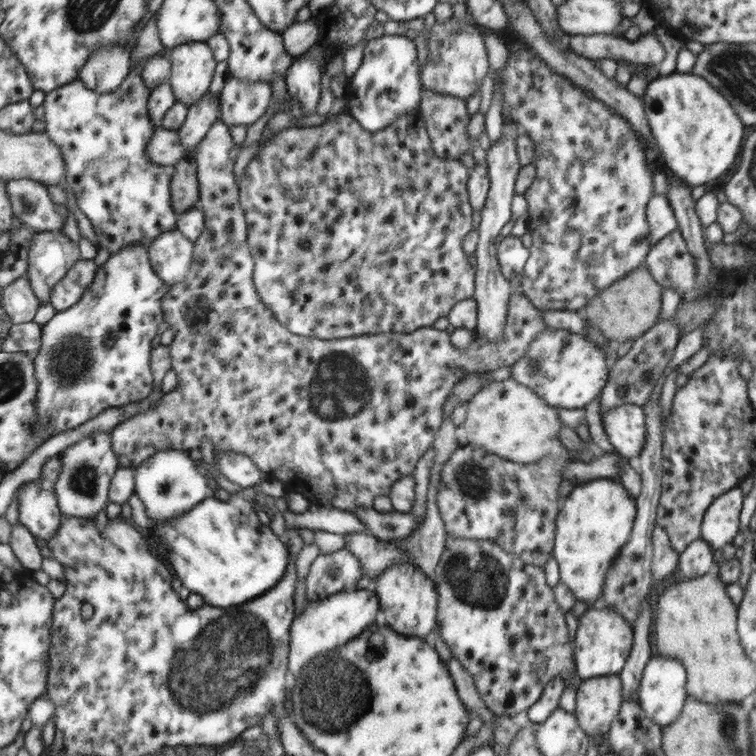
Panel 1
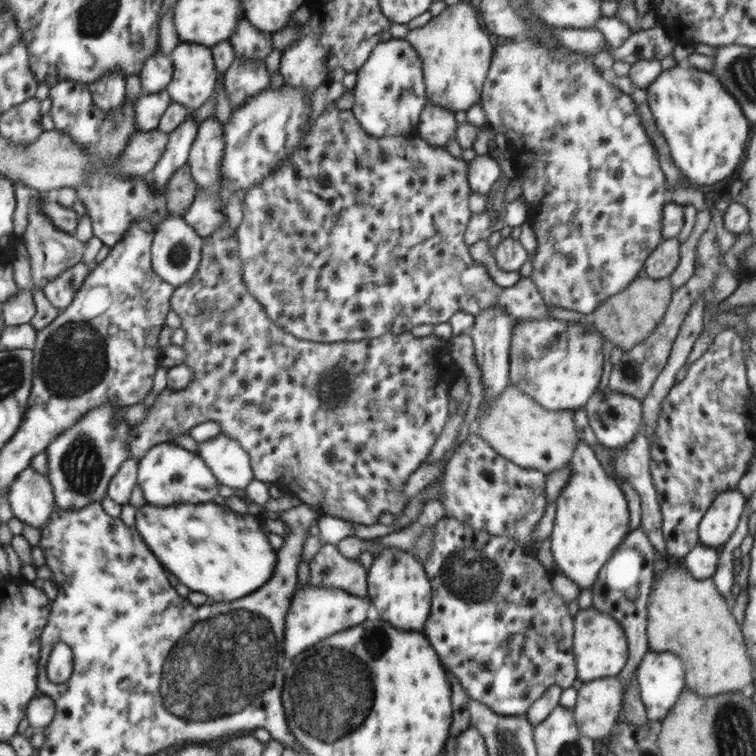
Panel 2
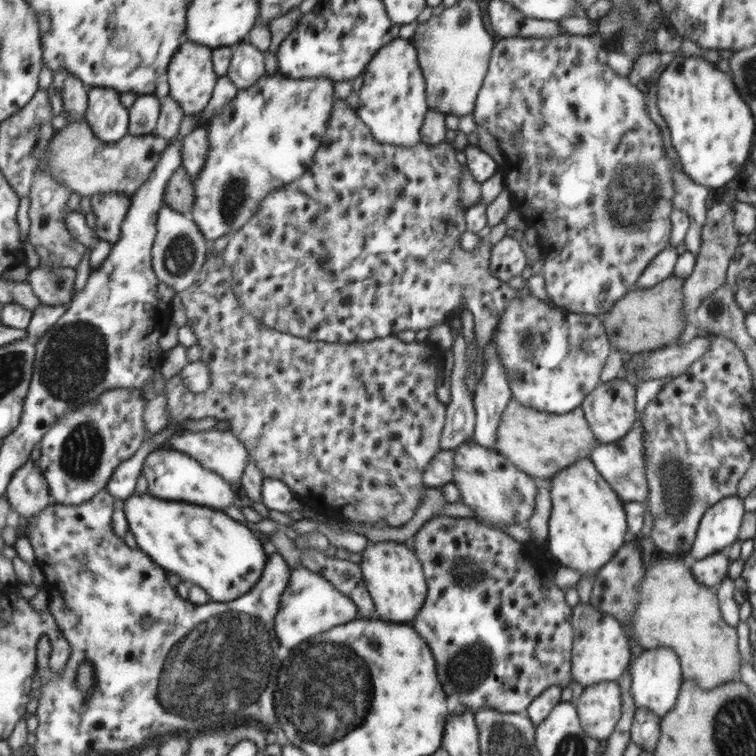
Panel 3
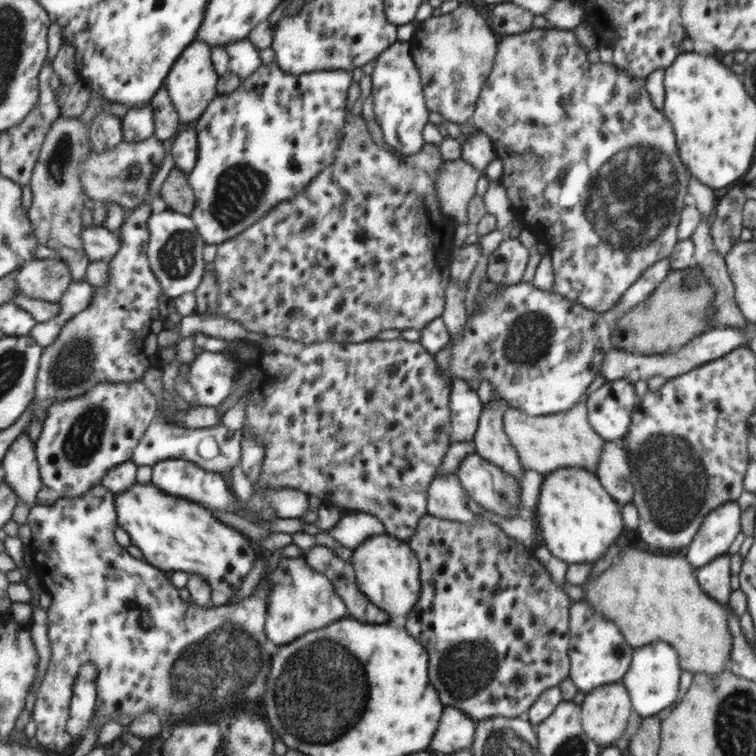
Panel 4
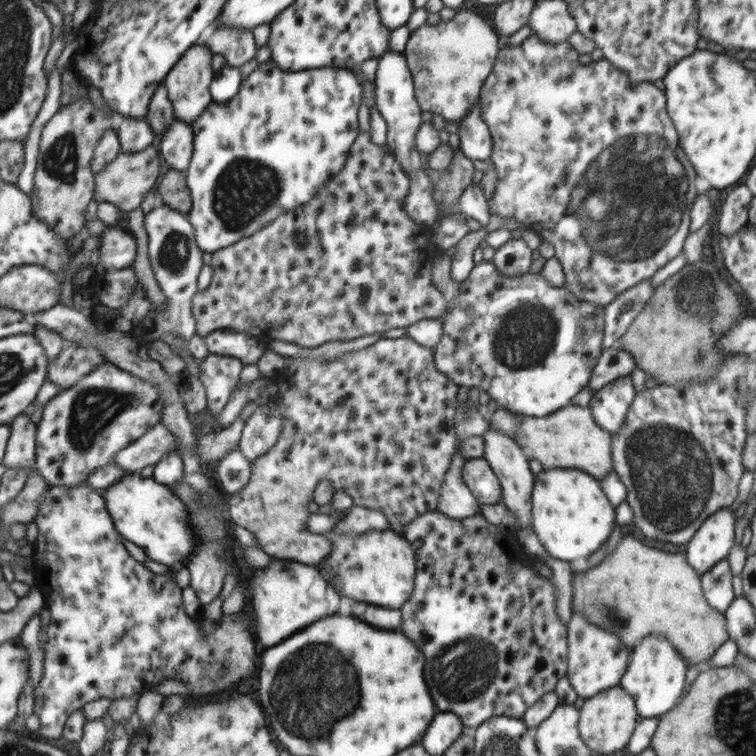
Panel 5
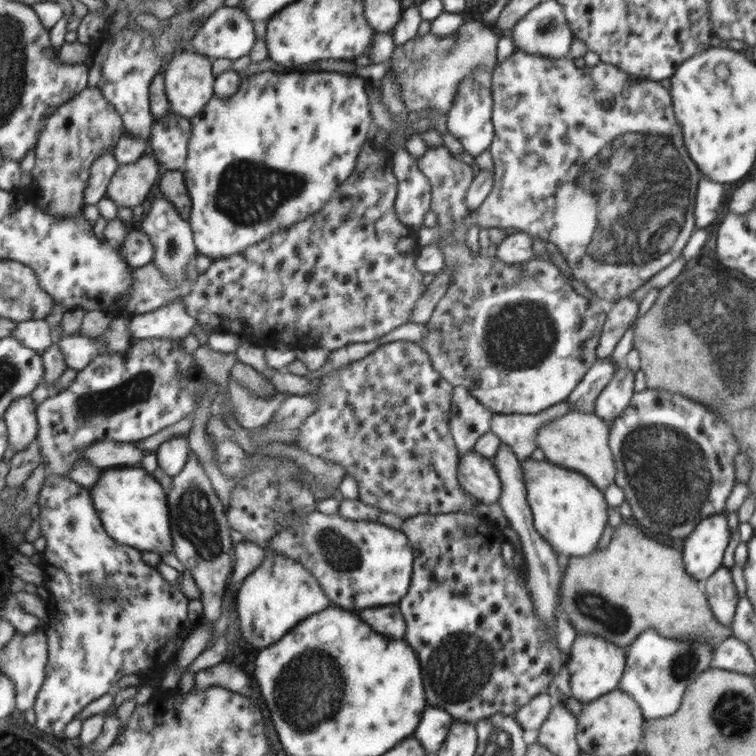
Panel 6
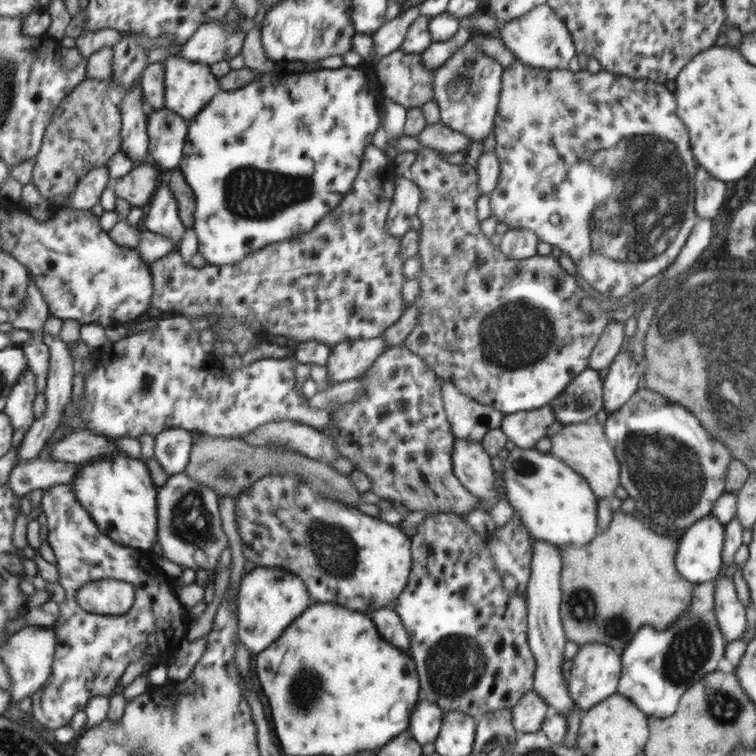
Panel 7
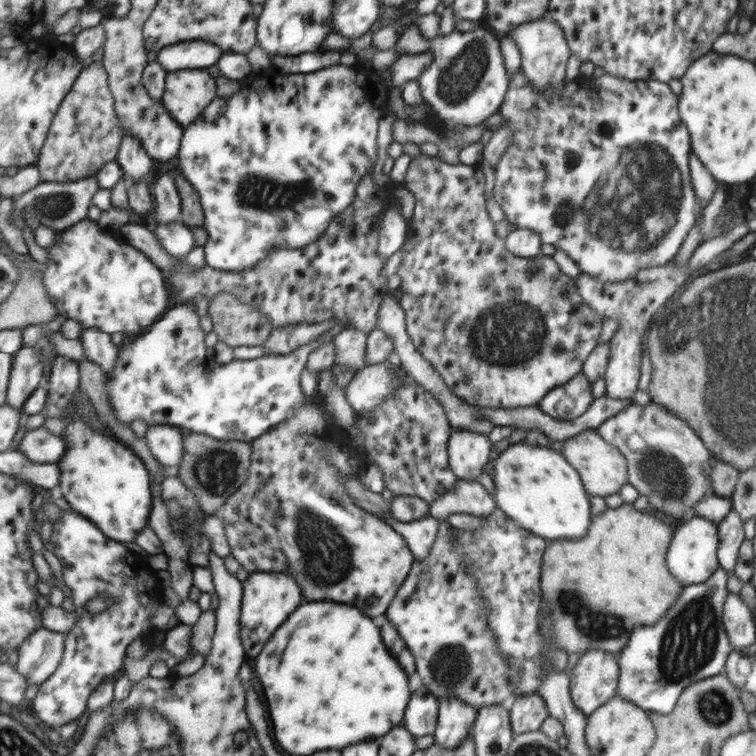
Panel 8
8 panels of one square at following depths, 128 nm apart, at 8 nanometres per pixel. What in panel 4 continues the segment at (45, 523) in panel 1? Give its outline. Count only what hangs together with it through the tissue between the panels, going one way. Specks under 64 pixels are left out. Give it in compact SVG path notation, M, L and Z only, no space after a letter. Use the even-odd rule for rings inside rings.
M24 433L16 440L2 465L6 466L7 479L5 482L18 493L20 503L38 505L36 504L38 494L46 483L41 474L36 443L29 433Z

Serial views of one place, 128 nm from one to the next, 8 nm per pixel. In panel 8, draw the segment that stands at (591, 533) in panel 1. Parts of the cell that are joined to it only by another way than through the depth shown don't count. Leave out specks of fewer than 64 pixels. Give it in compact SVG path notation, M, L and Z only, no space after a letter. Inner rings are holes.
M516 443L493 460L490 474L496 488L493 499L497 508L520 527L550 540L587 536L592 522L588 494L582 488L580 476L562 452L558 454L548 447Z

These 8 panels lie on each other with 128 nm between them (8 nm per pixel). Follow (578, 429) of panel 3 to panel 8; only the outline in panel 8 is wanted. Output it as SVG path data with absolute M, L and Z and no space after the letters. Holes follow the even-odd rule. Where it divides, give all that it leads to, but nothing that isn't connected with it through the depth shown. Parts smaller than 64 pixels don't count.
M588 429L563 441L561 451L566 459L583 475L584 486L592 496L608 496L620 492L620 488L630 481L630 470L626 455L619 447L609 443L595 429Z

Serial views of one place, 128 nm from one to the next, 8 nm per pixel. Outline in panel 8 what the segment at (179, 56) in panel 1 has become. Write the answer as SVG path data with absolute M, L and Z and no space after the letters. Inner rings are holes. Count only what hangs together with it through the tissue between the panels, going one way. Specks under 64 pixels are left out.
M208 69L169 73L163 103L182 127L188 128L198 121L219 98L216 79Z

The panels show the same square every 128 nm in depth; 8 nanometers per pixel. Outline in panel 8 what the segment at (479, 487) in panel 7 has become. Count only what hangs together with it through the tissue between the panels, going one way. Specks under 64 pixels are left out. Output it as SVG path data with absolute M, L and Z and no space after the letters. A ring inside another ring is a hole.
M452 428L450 440L451 469L460 479L476 481L482 466L490 458L489 437L468 429Z

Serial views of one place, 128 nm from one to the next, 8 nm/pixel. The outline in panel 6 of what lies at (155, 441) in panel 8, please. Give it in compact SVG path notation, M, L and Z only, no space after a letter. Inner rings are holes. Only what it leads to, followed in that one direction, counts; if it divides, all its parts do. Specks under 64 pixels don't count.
M178 434L172 440L162 444L156 451L159 458L159 468L170 476L178 476L190 462L192 448L190 448L190 436Z

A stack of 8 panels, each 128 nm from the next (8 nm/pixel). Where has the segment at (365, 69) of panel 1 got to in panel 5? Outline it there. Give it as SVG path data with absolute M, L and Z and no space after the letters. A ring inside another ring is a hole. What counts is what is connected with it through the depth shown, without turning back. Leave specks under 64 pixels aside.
M384 52L383 56L378 58L378 67L376 71L375 96L376 107L382 118L388 125L387 145L396 154L399 162L402 163L403 170L407 174L412 174L411 192L407 196L408 215L416 223L422 223L432 227L438 221L438 204L434 199L434 184L422 170L422 154L415 146L415 137L419 127L423 124L421 118L422 110L415 98L414 78L408 68L408 60L403 52Z

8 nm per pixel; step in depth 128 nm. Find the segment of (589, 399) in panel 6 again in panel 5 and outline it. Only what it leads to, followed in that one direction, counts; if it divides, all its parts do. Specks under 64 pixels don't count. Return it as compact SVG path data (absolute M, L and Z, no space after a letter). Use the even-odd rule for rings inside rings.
M613 347L612 350L604 350L603 356L599 357L599 362L595 366L590 384L587 386L590 388L590 394L593 395L618 378L630 376L636 367L638 367L636 360L623 349Z

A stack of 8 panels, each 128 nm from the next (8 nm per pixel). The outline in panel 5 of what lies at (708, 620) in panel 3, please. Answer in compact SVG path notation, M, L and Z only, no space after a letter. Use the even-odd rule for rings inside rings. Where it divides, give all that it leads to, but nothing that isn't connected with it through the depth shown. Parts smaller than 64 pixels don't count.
M626 534L602 563L576 573L571 583L573 613L587 616L591 623L604 630L614 631L627 647L636 647L651 634L664 636L687 659L687 666L695 666L711 660L729 640L725 617L707 602L703 594L702 576L687 561L684 553L662 552Z

